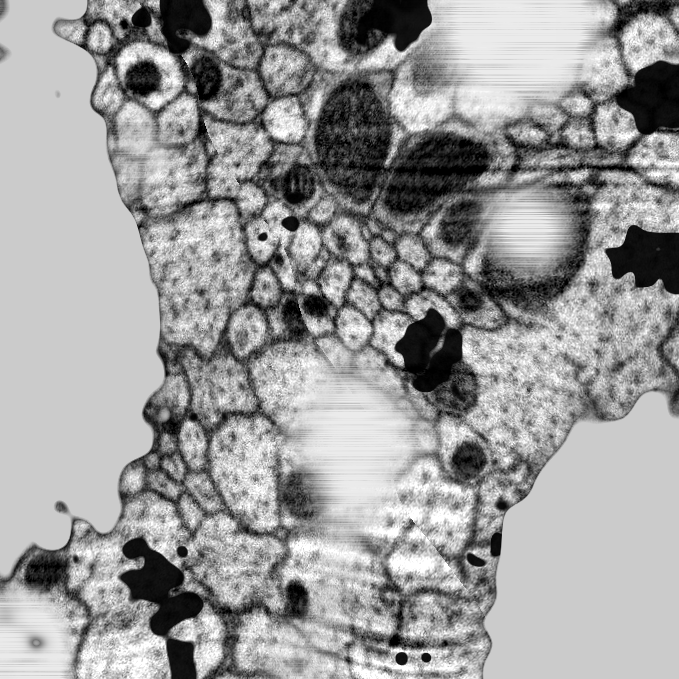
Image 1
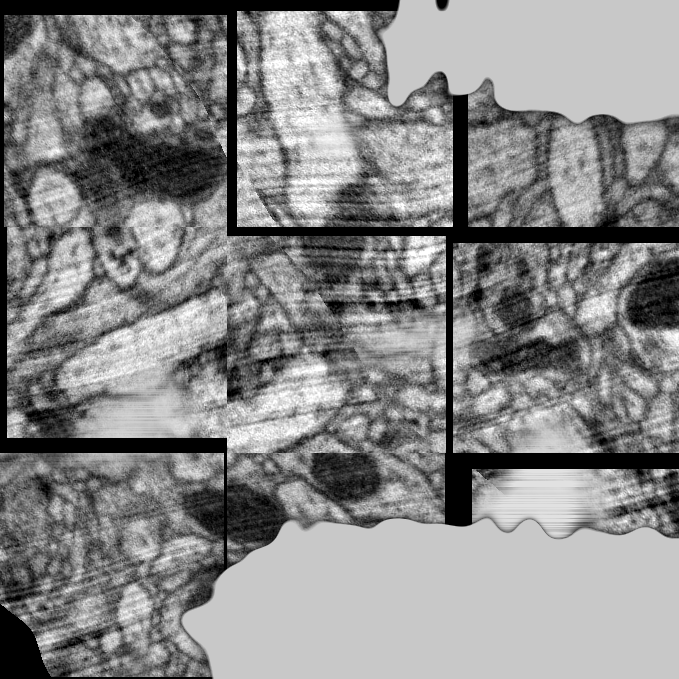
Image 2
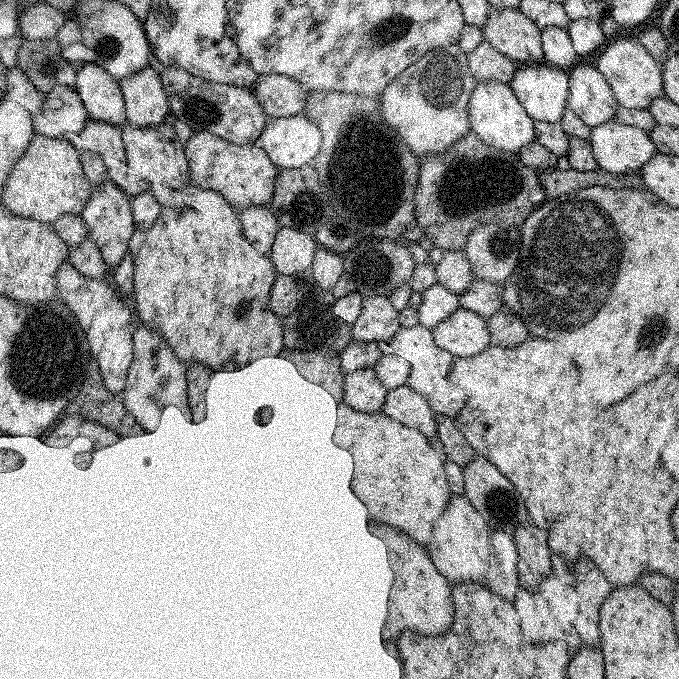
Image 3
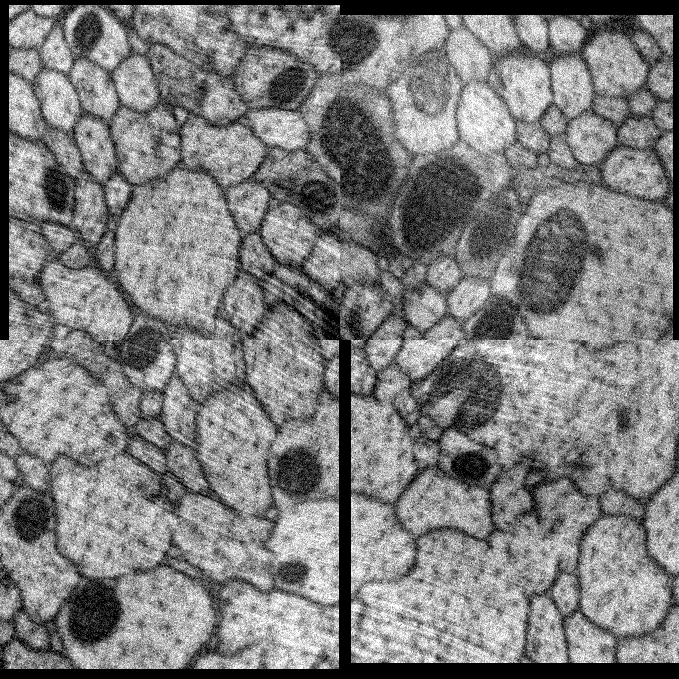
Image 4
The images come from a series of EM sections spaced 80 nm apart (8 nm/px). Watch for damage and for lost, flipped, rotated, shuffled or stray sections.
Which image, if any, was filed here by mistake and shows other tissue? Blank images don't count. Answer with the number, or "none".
2

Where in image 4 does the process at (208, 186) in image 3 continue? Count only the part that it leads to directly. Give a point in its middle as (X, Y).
(229, 152)

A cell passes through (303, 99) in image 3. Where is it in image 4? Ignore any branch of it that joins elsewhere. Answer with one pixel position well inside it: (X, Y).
(272, 82)

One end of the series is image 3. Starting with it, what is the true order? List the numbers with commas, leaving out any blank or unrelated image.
3, 1, 4

